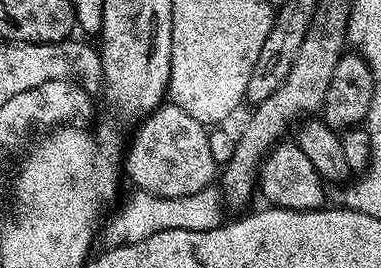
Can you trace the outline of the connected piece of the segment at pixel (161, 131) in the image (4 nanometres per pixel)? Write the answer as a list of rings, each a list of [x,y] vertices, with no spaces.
[[[164,103],[155,110],[153,122],[155,129],[143,129],[135,138],[130,138],[125,149],[125,173],[131,176],[131,181],[135,184],[136,190],[144,193],[152,193],[158,197],[182,197],[191,199],[194,193],[199,193],[211,180],[217,177],[217,167],[215,171],[215,153],[211,150],[211,141],[207,138],[208,130],[198,121],[193,119],[193,115],[185,115],[181,107]]]

